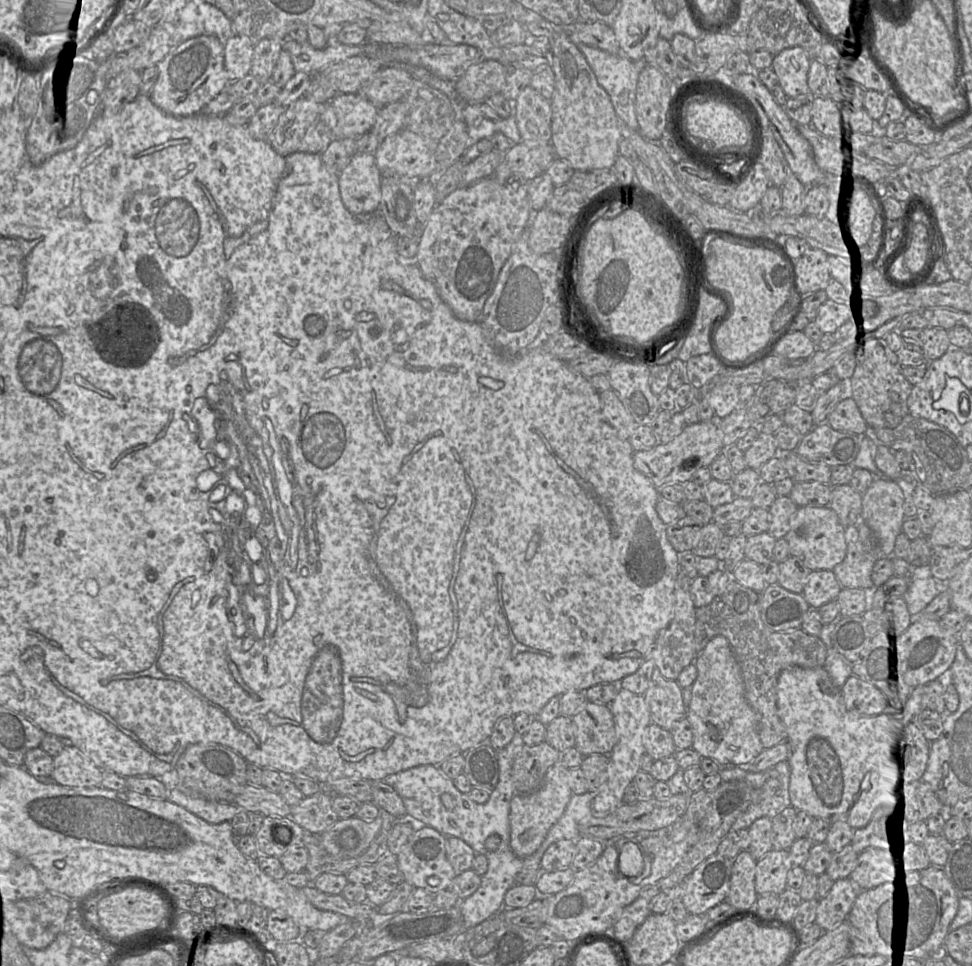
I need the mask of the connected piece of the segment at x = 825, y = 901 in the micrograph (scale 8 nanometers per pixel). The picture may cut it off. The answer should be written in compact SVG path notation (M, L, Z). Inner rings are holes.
M849 878L834 881L828 895L818 900L815 923L823 931L839 926L846 921L860 891Z

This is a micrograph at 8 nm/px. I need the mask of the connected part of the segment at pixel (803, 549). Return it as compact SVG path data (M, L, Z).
M829 506L798 507L784 539L788 542L791 557L802 560L810 570L833 570L846 556L845 528Z

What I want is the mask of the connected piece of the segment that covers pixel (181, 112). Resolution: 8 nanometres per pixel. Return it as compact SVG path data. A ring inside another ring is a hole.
M201 35L177 44L156 66L157 81L150 92L152 102L161 110L179 117L202 113L205 106L230 84L224 65L224 46L212 35Z

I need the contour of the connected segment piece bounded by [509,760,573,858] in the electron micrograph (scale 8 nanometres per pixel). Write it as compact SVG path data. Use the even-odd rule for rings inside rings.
M559 760L547 771L541 786L530 794L518 794L510 802L510 841L513 853L518 857L532 855L546 838L550 828L563 815L573 792L569 785L569 768Z

